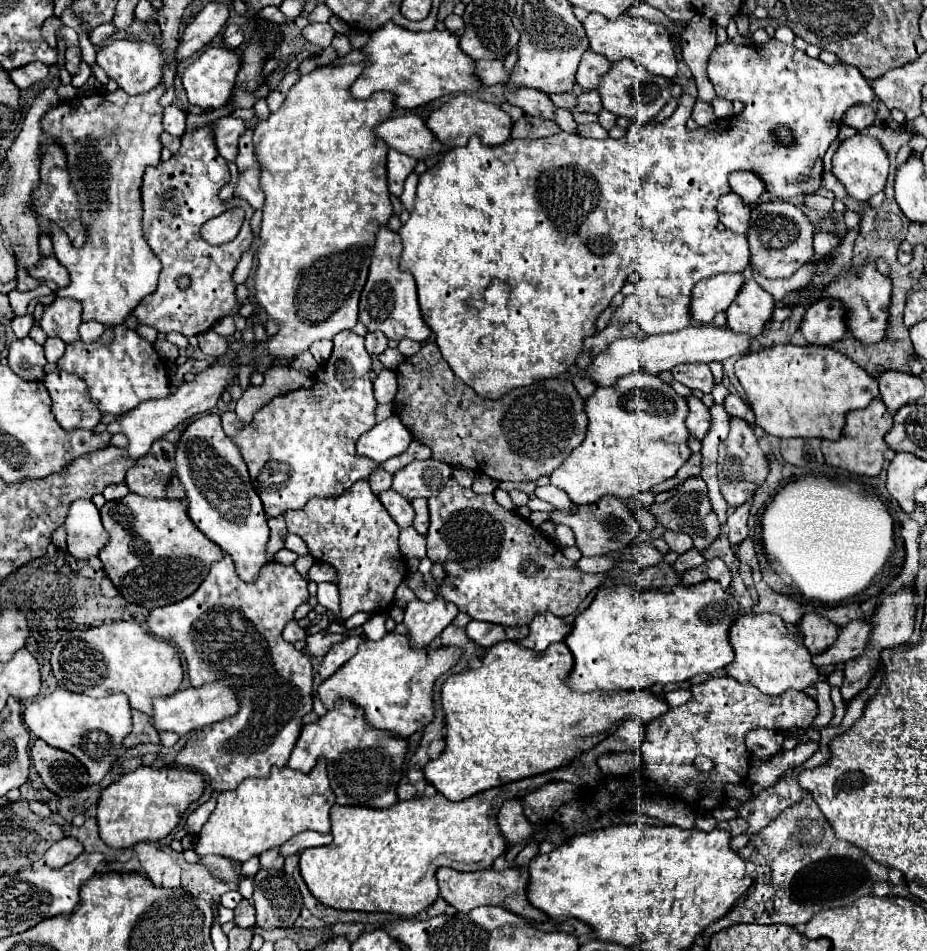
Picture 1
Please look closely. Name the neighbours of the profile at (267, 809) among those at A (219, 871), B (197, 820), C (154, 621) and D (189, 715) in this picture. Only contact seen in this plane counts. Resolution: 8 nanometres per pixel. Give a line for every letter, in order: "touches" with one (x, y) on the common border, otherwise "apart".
A: touches (218, 856)
B: touches (208, 817)
C: touches (254, 777)
D: apart

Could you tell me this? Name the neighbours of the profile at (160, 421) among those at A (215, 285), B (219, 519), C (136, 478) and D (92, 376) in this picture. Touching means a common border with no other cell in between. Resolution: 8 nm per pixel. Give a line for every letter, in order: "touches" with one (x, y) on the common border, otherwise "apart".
A: apart
B: touches (203, 414)
C: touches (150, 448)
D: touches (144, 401)

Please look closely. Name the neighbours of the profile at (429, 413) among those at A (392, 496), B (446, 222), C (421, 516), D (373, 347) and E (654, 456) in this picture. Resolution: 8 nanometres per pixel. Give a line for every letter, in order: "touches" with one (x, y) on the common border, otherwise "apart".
A: apart
B: touches (474, 390)
C: apart
D: apart
E: touches (579, 444)

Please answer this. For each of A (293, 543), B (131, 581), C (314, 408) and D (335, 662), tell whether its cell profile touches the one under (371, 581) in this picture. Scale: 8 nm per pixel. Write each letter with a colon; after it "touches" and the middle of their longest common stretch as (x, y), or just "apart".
A: touches (302, 540)
B: apart
C: touches (326, 498)
D: apart

